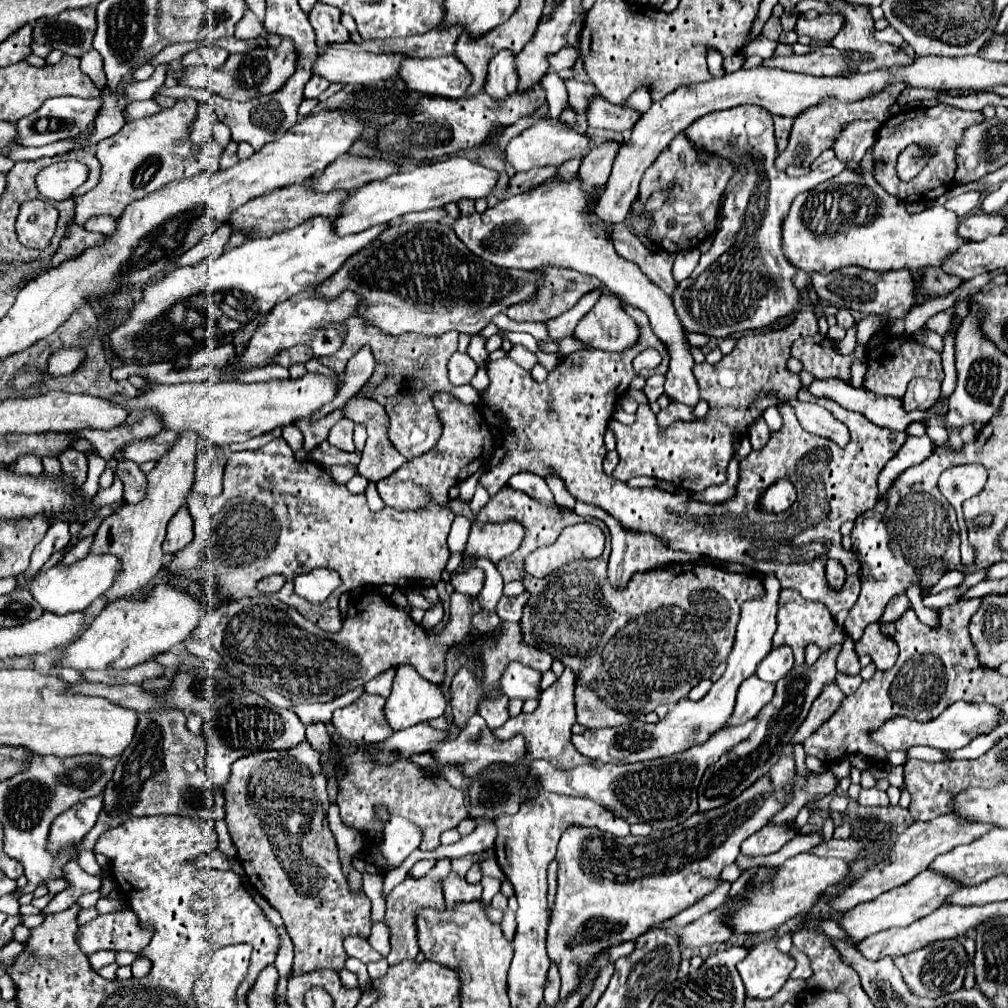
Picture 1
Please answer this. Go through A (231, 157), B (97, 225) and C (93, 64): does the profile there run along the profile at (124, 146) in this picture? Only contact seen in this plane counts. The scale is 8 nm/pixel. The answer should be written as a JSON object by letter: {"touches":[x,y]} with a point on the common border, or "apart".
{"A":{"touches":[220,157]},"B":{"touches":[100,214]},"C":"apart"}

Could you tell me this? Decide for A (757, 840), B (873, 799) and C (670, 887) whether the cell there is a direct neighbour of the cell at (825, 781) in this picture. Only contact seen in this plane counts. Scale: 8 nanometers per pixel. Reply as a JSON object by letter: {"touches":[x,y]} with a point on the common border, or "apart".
{"A":{"touches":[782,821]},"B":"apart","C":{"touches":[777,812]}}

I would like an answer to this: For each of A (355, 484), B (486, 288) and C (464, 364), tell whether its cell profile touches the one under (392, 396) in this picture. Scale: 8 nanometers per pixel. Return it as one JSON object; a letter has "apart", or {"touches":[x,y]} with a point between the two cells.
{"A":"apart","B":{"touches":[405,332]},"C":{"touches":[447,373]}}

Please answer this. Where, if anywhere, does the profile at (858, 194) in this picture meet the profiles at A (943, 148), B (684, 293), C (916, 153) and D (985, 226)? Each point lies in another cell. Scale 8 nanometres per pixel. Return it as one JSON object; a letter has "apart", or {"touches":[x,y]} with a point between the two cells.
{"A":{"touches":[879,184]},"B":{"touches":[787,212]},"C":"apart","D":{"touches":[957,231]}}

